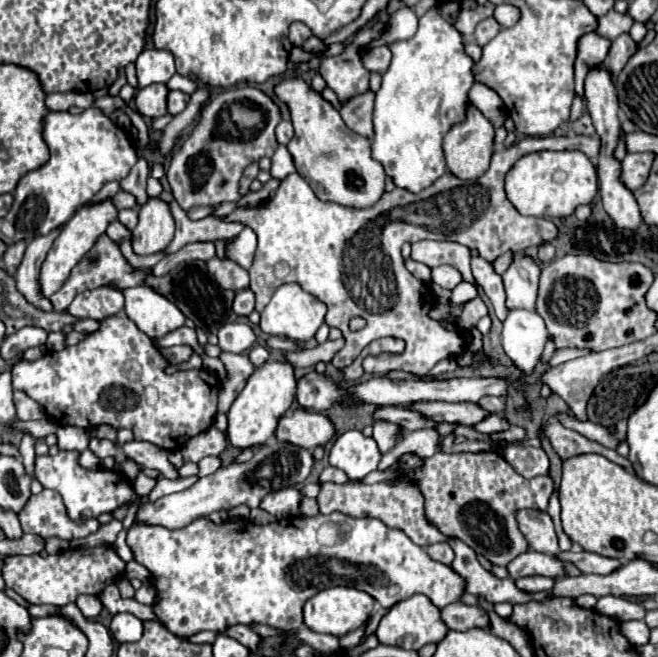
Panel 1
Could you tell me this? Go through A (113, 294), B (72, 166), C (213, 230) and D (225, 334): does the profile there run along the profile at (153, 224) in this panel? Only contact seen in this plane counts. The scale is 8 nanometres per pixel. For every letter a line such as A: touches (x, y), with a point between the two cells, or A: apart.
A: apart
B: apart
C: touches (172, 220)
D: apart

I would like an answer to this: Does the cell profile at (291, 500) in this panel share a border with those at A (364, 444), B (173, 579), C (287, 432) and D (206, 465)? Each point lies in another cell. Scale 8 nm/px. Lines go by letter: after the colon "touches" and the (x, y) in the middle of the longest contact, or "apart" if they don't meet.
A: apart
B: touches (286, 517)
C: apart
D: apart

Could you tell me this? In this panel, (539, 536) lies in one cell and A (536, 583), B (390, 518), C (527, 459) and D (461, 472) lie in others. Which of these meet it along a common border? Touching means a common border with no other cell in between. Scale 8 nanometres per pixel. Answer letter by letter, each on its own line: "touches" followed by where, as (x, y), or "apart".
A: apart
B: apart
C: apart
D: touches (517, 524)

